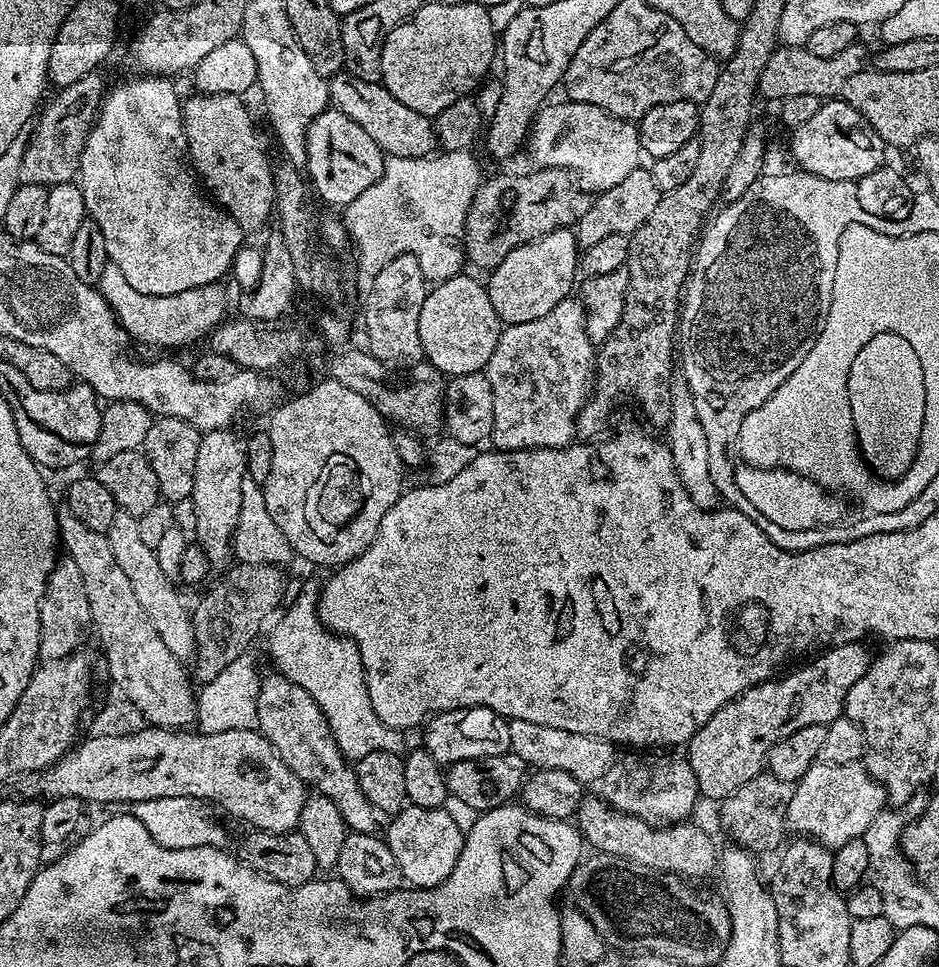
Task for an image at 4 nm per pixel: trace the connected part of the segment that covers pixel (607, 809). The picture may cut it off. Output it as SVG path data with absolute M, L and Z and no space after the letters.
M588 794L581 800L574 817L580 835L593 844L597 853L621 856L658 872L670 872L688 880L695 880L715 869L718 850L707 832L692 824L693 821L677 821L671 825L657 826L651 820L643 820L620 812L606 803L599 795Z

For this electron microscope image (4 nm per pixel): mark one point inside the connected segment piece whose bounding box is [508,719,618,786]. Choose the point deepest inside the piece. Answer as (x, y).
(588, 757)

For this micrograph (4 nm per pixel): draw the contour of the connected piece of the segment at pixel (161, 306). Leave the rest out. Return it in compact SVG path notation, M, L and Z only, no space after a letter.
M111 262L106 270L102 270L98 287L129 337L135 343L137 340L156 348L184 348L203 336L205 339L225 319L224 311L228 308L228 296L220 289L219 283L194 286L190 290L182 290L182 294L138 294L138 290L126 282L122 270Z

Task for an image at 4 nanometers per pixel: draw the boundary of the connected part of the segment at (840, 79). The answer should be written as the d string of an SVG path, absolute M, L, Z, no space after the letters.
M857 42L846 46L846 50L842 50L842 54L834 54L834 58L817 58L815 54L810 54L810 50L806 46L799 48L789 48L787 46L777 47L774 54L770 54L770 62L766 62L766 70L762 70L760 75L759 95L764 96L773 102L779 102L790 98L794 94L814 94L821 98L836 98L843 93L846 82L849 78L854 78L854 74L865 71L866 64L864 59L867 58L868 52L862 46L863 43Z

